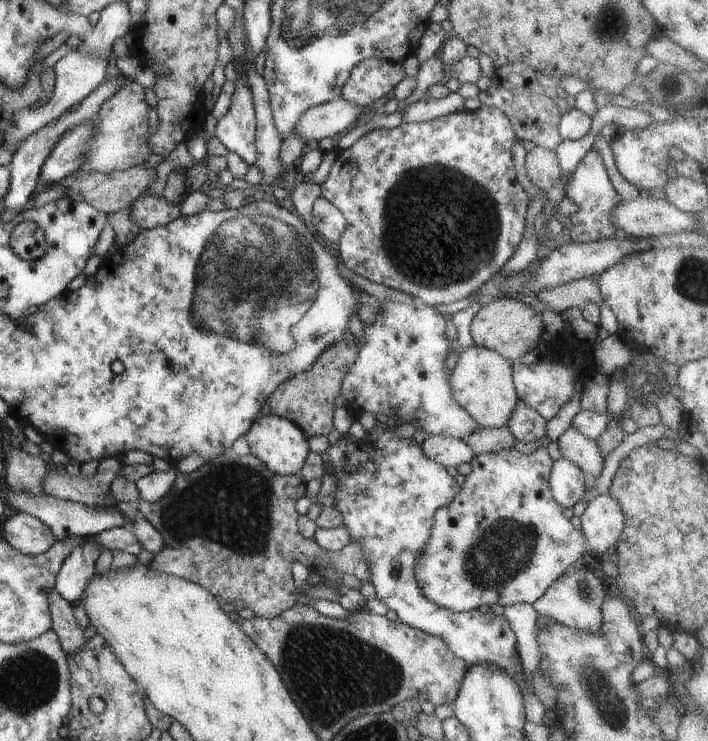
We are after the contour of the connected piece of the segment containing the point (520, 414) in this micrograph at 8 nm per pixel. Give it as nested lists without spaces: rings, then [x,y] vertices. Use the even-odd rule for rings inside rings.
[[[517,399],[506,427],[511,436],[522,443],[532,443],[543,438],[546,420],[526,402]]]

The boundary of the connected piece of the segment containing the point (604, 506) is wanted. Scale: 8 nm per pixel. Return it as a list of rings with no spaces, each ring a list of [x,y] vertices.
[[[609,495],[593,498],[579,517],[586,542],[586,554],[595,558],[607,556],[623,530],[624,516],[619,503]]]

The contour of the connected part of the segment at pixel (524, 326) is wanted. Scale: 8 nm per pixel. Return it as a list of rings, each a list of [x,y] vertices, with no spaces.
[[[503,297],[479,307],[471,319],[470,335],[475,345],[494,350],[510,362],[517,362],[522,354],[536,346],[545,329],[540,312],[535,307],[518,299]]]

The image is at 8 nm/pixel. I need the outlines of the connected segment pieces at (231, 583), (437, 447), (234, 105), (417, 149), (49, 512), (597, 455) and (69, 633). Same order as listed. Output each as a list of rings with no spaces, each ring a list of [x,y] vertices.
[[[221,454],[217,455],[215,460],[209,460],[205,462],[203,466],[199,466],[195,472],[191,474],[181,474],[177,471],[177,476],[175,477],[174,483],[171,485],[171,488],[167,491],[167,494],[164,494],[157,502],[148,503],[147,501],[138,500],[138,514],[143,517],[147,522],[151,523],[151,526],[155,527],[155,530],[162,534],[162,539],[165,546],[154,554],[153,559],[148,564],[147,567],[153,569],[154,571],[159,571],[171,576],[176,576],[199,586],[202,586],[207,592],[210,592],[213,595],[213,598],[219,603],[221,610],[223,612],[237,612],[242,608],[248,608],[253,612],[255,617],[265,617],[273,618],[278,614],[281,614],[285,609],[292,607],[294,604],[301,602],[298,592],[296,591],[296,586],[294,585],[292,579],[291,567],[294,562],[301,563],[303,566],[312,569],[325,567],[329,565],[330,567],[335,567],[339,573],[345,573],[347,575],[354,576],[357,580],[360,580],[362,583],[370,582],[370,573],[368,572],[368,564],[363,560],[363,553],[360,552],[360,546],[357,545],[354,541],[351,541],[340,550],[336,551],[326,551],[319,547],[315,543],[314,539],[303,538],[301,533],[298,531],[296,526],[296,520],[299,516],[295,511],[295,501],[298,498],[301,498],[306,495],[305,493],[305,482],[304,480],[297,475],[278,475],[273,474],[270,470],[267,470],[267,467],[255,456],[249,454],[243,456],[231,456],[231,460],[225,460],[221,458]]]
[[[441,435],[427,437],[420,447],[427,458],[444,467],[469,463],[475,455],[465,441]]]
[[[235,68],[237,75],[234,81],[235,92],[230,96],[230,105],[227,112],[220,119],[216,120],[214,135],[223,143],[223,146],[229,153],[235,153],[240,156],[249,167],[256,161],[256,148],[254,145],[254,132],[256,127],[252,96],[246,84],[242,81],[240,71]]]
[[[481,104],[474,111],[452,112],[425,122],[399,123],[391,129],[379,127],[360,136],[348,148],[337,150],[327,178],[319,186],[320,196],[340,210],[346,220],[345,228],[332,247],[339,262],[365,280],[404,292],[430,307],[452,303],[473,294],[491,275],[499,272],[504,262],[514,253],[524,231],[530,198],[515,177],[509,153],[514,137],[509,119],[498,108]]]
[[[7,489],[6,502],[14,508],[17,513],[25,513],[38,518],[53,533],[54,540],[59,542],[67,537],[87,537],[96,535],[98,532],[113,528],[123,527],[128,520],[121,515],[121,512],[115,507],[90,507],[75,501],[64,501],[56,499],[49,495],[30,497],[23,493],[17,493]]]
[[[569,427],[556,442],[563,459],[567,459],[581,471],[589,472],[593,476],[597,477],[601,472],[604,458],[593,439],[583,436]]]
[[[54,586],[53,589],[47,593],[46,597],[52,620],[51,629],[58,636],[60,647],[63,649],[63,652],[67,655],[73,654],[76,650],[79,650],[85,642],[85,638],[83,638],[83,630],[81,630],[81,627],[75,623],[73,607],[70,606],[69,602],[67,602],[63,597],[57,596]]]

